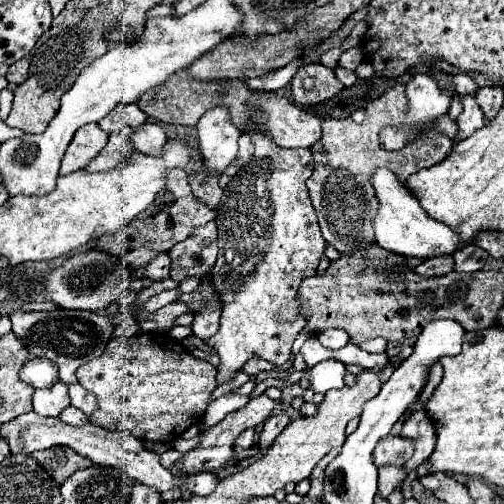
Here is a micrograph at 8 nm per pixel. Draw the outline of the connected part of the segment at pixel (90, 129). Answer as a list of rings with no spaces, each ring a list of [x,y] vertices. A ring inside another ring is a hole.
[[[99,124],[81,126],[75,132],[75,136],[63,156],[59,174],[65,176],[65,174],[85,168],[91,162],[91,158],[95,158],[105,148],[105,144],[107,144],[107,134],[99,128]]]

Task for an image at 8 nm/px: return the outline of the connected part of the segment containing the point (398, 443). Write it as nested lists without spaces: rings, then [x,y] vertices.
[[[387,434],[383,440],[379,440],[379,444],[375,446],[375,452],[373,452],[373,462],[377,466],[381,464],[397,464],[397,466],[403,466],[411,454],[413,454],[413,448],[415,448],[415,442],[409,440],[409,438],[403,438],[403,436],[393,436],[393,434]]]

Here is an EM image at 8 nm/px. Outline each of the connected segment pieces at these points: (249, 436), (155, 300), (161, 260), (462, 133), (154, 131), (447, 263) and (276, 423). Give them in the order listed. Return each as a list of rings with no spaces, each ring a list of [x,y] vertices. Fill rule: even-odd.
[[[249,428],[247,432],[243,432],[243,434],[235,440],[235,452],[239,454],[239,452],[243,452],[243,450],[251,448],[253,444],[255,444],[255,430],[253,430],[253,428]]]
[[[179,288],[169,290],[169,292],[161,292],[161,294],[153,296],[151,300],[147,300],[145,304],[141,304],[141,310],[143,310],[143,312],[157,312],[159,308],[163,308],[163,306],[167,306],[167,304],[177,302],[179,296],[181,296],[181,290],[179,290]]]
[[[161,252],[159,256],[155,256],[147,266],[145,266],[145,278],[149,278],[151,282],[155,280],[165,280],[169,278],[169,270],[171,270],[171,258],[167,252]]]
[[[459,96],[459,98],[463,102],[463,110],[457,116],[457,120],[455,120],[457,126],[459,126],[459,132],[455,136],[457,142],[463,140],[463,138],[467,138],[467,136],[471,136],[477,128],[485,126],[485,116],[483,116],[481,108],[477,106],[475,96]]]
[[[147,122],[143,124],[143,128],[137,128],[135,132],[131,132],[131,142],[139,152],[147,156],[159,156],[167,142],[167,134],[159,124]]]
[[[435,256],[431,260],[421,262],[415,268],[415,272],[423,274],[425,278],[429,278],[429,276],[443,276],[443,274],[447,274],[451,270],[453,270],[453,258],[451,256]]]
[[[275,414],[275,416],[271,416],[271,418],[263,424],[263,430],[261,430],[261,434],[259,434],[259,448],[261,448],[261,450],[267,450],[267,448],[273,444],[273,440],[281,434],[281,430],[283,430],[289,422],[291,422],[291,418],[289,418],[287,414]]]

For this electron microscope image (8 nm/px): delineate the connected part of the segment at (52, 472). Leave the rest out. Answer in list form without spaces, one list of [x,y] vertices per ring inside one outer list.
[[[63,446],[39,450],[39,452],[31,454],[31,456],[35,456],[35,460],[41,464],[41,468],[45,468],[45,472],[57,484],[63,484],[73,472],[91,466],[91,460],[87,460],[85,456],[79,456],[75,450],[63,448]]]

